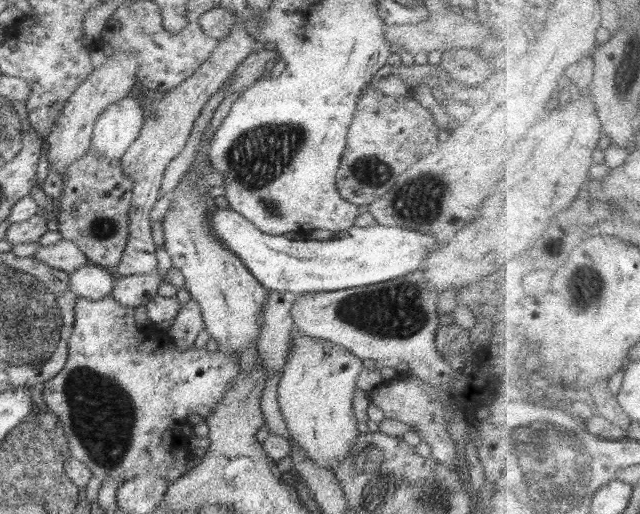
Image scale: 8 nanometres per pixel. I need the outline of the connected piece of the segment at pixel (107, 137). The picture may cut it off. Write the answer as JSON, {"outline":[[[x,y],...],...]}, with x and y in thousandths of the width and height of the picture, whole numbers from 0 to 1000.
{"outline":[[[202,185],[175,200],[148,237],[145,278],[166,309],[188,309],[217,268],[228,237],[217,187]]]}

